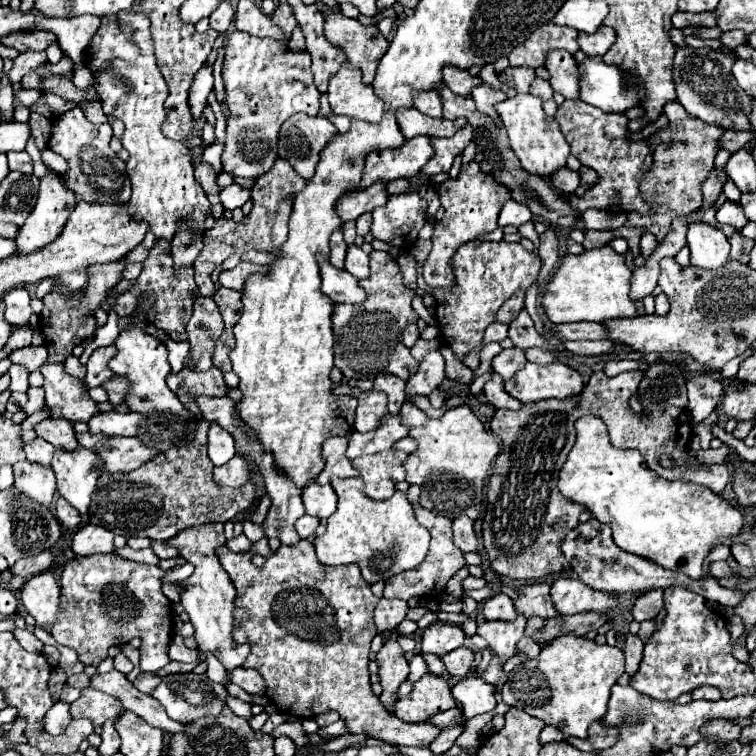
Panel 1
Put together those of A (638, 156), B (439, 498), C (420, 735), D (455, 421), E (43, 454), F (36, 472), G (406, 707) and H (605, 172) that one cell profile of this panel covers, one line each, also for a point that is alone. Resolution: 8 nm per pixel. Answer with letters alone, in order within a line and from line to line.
A H
B D
C
E
F
G

